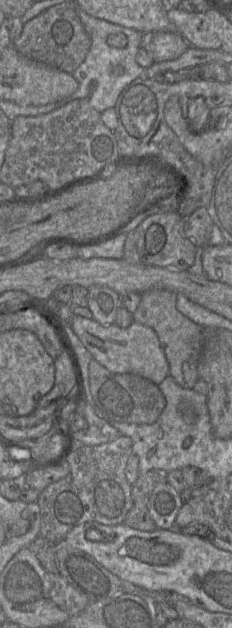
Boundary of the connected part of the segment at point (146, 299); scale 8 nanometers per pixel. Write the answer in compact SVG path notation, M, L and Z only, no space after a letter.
M152 289L140 294L140 304L132 314L133 321L152 328L165 352L169 375L182 387L187 387L182 365L185 362L197 364L203 343L203 327L182 315L176 308L177 293L167 289Z

